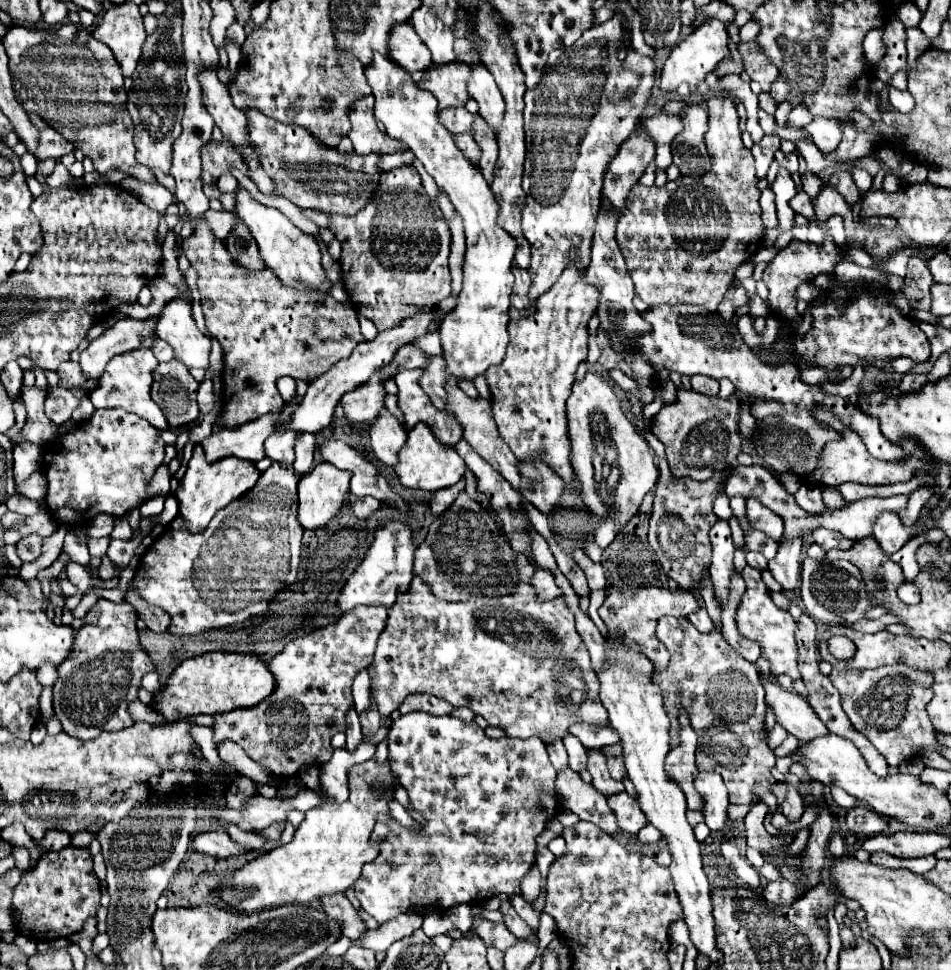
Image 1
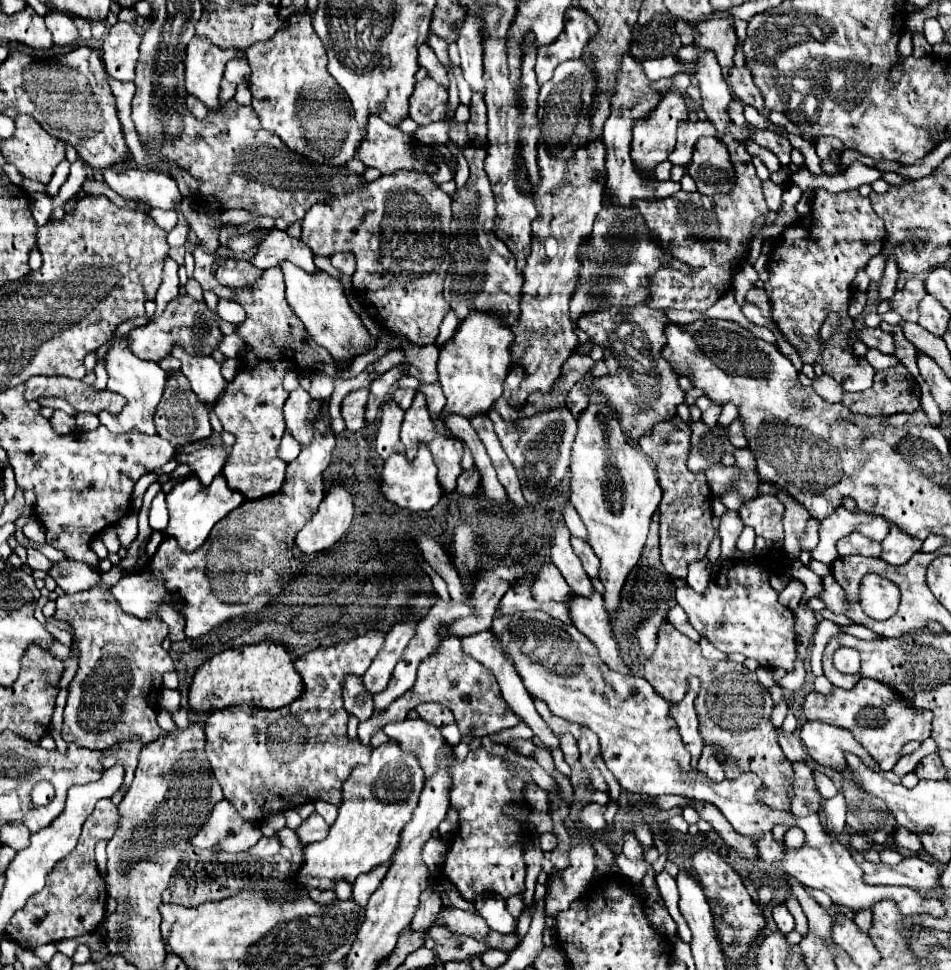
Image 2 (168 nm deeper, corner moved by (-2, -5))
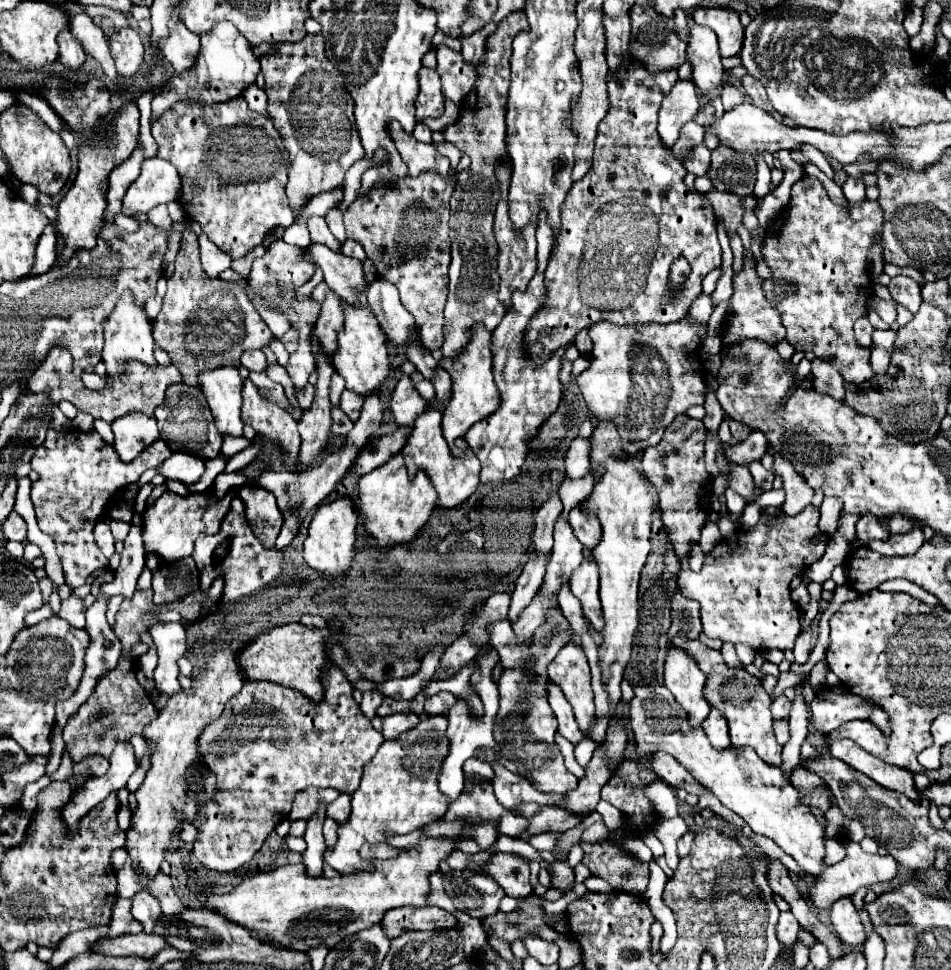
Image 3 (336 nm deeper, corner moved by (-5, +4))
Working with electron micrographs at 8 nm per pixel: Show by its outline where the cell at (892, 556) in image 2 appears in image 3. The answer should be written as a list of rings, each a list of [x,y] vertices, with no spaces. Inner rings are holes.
[[[913,529],[905,535],[891,535],[887,541],[881,541],[879,545],[869,545],[873,551],[881,555],[913,555],[923,545],[923,533],[921,529]]]

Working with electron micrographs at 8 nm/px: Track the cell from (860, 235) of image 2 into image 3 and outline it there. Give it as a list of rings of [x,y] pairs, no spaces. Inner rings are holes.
[[[803,175],[791,187],[791,201],[779,213],[779,217],[767,227],[761,257],[771,269],[771,277],[763,281],[765,299],[781,313],[783,327],[787,329],[787,341],[795,351],[813,351],[817,359],[835,365],[847,383],[863,383],[873,377],[867,347],[861,347],[853,335],[853,323],[859,317],[867,317],[867,303],[873,297],[871,273],[867,267],[867,251],[873,235],[883,229],[883,211],[877,201],[863,201],[863,205],[851,205],[849,211],[837,207],[817,177]]]

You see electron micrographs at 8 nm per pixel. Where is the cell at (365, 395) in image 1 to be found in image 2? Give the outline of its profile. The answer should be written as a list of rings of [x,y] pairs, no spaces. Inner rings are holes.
[[[360,388],[356,392],[350,392],[342,402],[342,418],[346,422],[346,428],[356,432],[366,426],[366,402],[368,402],[368,388]]]

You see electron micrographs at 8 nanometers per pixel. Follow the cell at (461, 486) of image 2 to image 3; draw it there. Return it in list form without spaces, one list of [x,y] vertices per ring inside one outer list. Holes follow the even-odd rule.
[[[541,211],[539,215],[539,227],[537,227],[537,273],[531,279],[527,291],[513,293],[513,309],[505,313],[499,327],[493,331],[493,375],[495,383],[501,395],[499,409],[487,417],[485,421],[479,421],[469,429],[465,435],[465,441],[475,451],[475,455],[481,461],[481,483],[497,483],[497,481],[511,481],[521,473],[521,467],[525,459],[531,453],[529,441],[537,437],[537,431],[545,417],[549,413],[557,411],[557,405],[563,399],[563,387],[559,383],[559,367],[561,367],[561,355],[565,349],[555,351],[543,365],[535,365],[527,359],[527,353],[523,349],[523,331],[531,319],[531,315],[543,305],[545,301],[545,269],[553,251],[553,231],[547,225],[547,213]]]

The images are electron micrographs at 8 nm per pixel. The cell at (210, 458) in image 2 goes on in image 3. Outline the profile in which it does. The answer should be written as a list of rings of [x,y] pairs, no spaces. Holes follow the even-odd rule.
[[[173,453],[161,467],[157,467],[157,473],[163,475],[165,479],[173,479],[173,481],[181,481],[185,485],[191,485],[195,481],[199,481],[199,477],[205,471],[205,461],[189,455],[189,453]]]

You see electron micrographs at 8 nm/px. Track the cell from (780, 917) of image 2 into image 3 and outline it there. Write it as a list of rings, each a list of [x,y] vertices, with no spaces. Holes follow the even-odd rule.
[[[791,911],[781,913],[779,923],[777,923],[777,939],[783,945],[793,945],[795,937],[797,937],[797,931],[799,931],[799,925],[797,925],[797,919],[793,917],[793,913]]]

